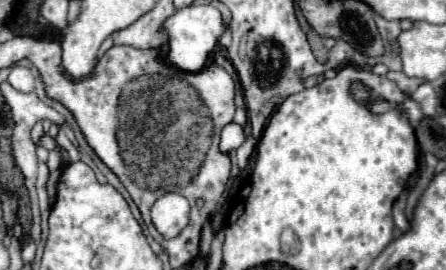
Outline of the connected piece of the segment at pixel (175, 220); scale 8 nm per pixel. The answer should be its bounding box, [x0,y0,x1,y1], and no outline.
[152,193,190,239]

